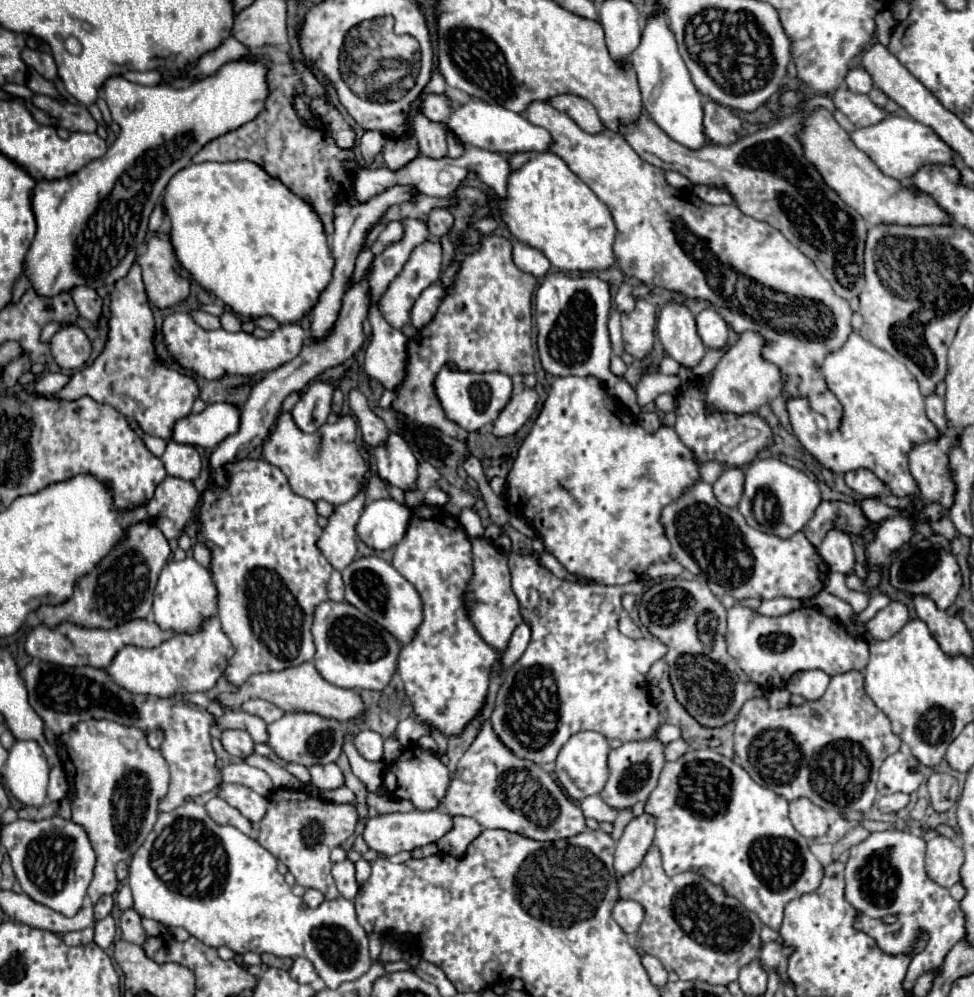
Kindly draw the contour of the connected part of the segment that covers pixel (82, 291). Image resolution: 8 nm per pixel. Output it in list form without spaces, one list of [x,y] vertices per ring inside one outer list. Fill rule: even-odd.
[[[73,288],[71,296],[75,300],[79,314],[85,320],[89,320],[91,324],[97,324],[97,320],[101,318],[101,312],[103,312],[103,300],[97,296],[97,292],[91,288]]]

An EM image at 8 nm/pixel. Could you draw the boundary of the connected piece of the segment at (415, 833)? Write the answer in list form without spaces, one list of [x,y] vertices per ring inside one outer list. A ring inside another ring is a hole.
[[[413,810],[413,812],[405,812],[405,814],[385,814],[385,816],[369,818],[369,822],[365,824],[363,838],[369,844],[369,848],[377,850],[379,854],[393,856],[393,854],[403,852],[403,850],[411,852],[415,848],[421,848],[421,846],[427,846],[427,844],[435,844],[451,828],[453,828],[453,820],[445,812],[439,812],[439,810],[431,810],[431,812]]]

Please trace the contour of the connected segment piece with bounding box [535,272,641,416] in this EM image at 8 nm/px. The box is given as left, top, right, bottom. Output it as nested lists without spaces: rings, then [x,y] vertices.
[[[549,272],[537,290],[535,306],[539,360],[545,372],[553,376],[593,376],[635,416],[639,416],[641,408],[637,406],[635,390],[623,376],[615,376],[609,370],[613,354],[607,328],[611,310],[609,284],[597,276],[573,278],[565,272]]]

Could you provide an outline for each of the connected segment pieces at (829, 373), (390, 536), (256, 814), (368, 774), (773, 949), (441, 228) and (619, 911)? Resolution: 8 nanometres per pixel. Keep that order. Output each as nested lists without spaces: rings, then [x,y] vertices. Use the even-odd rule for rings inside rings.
[[[851,332],[839,350],[827,354],[821,364],[821,374],[825,376],[827,388],[841,402],[843,416],[839,428],[829,432],[823,416],[811,410],[807,396],[787,396],[785,404],[791,428],[803,448],[833,472],[845,474],[849,470],[867,468],[875,472],[893,494],[913,496],[917,484],[909,474],[907,454],[911,444],[935,440],[937,436],[935,424],[925,416],[925,398],[913,374],[903,362],[873,346],[857,332]]]
[[[393,498],[375,500],[365,506],[357,524],[357,536],[375,550],[387,550],[403,538],[409,520],[411,510],[405,504]]]
[[[221,784],[217,796],[223,798],[229,806],[237,808],[251,822],[259,822],[267,810],[267,798],[241,784]]]
[[[347,732],[345,734],[345,746],[343,746],[343,752],[347,754],[349,758],[349,764],[351,764],[351,770],[353,774],[363,782],[363,786],[367,788],[367,792],[371,794],[377,794],[381,782],[383,782],[383,770],[385,770],[385,762],[367,762],[355,748],[353,744],[353,734]]]
[[[769,942],[769,944],[763,944],[761,948],[761,964],[765,970],[771,970],[775,968],[777,974],[787,980],[787,974],[785,974],[785,968],[787,968],[787,958],[791,954],[791,948],[789,946],[779,946],[777,942]]]
[[[433,208],[429,212],[429,218],[427,218],[425,224],[427,224],[427,228],[429,228],[433,238],[441,238],[443,234],[447,234],[451,230],[453,216],[447,210],[443,210],[443,208]]]
[[[619,900],[613,908],[613,918],[623,928],[625,934],[635,934],[643,922],[643,916],[645,916],[643,906],[633,900]]]

